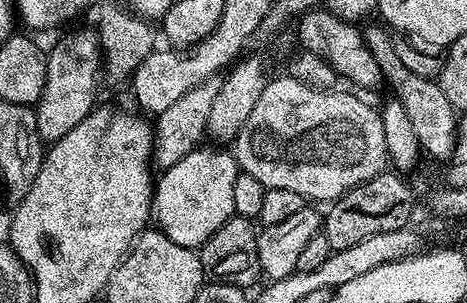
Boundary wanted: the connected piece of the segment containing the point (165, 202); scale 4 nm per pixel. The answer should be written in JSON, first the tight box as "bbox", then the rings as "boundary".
{"bbox":[153,148,239,250],"boundary":[[[196,148],[183,156],[174,166],[160,171],[155,182],[153,204],[156,225],[175,244],[197,250],[226,220],[234,217],[235,180],[239,173],[236,157],[228,149],[203,150]]]}

